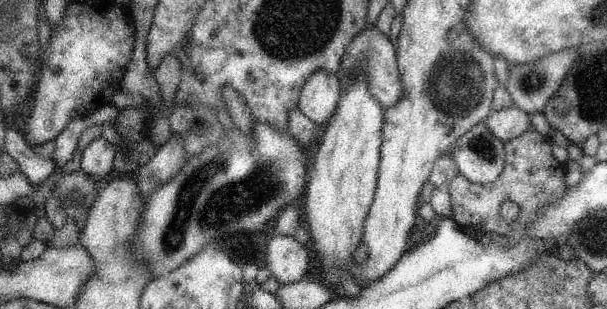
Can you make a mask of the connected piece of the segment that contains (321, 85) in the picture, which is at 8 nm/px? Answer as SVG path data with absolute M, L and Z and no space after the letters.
M318 70L300 90L297 108L316 125L329 123L339 98L339 79L335 74Z

